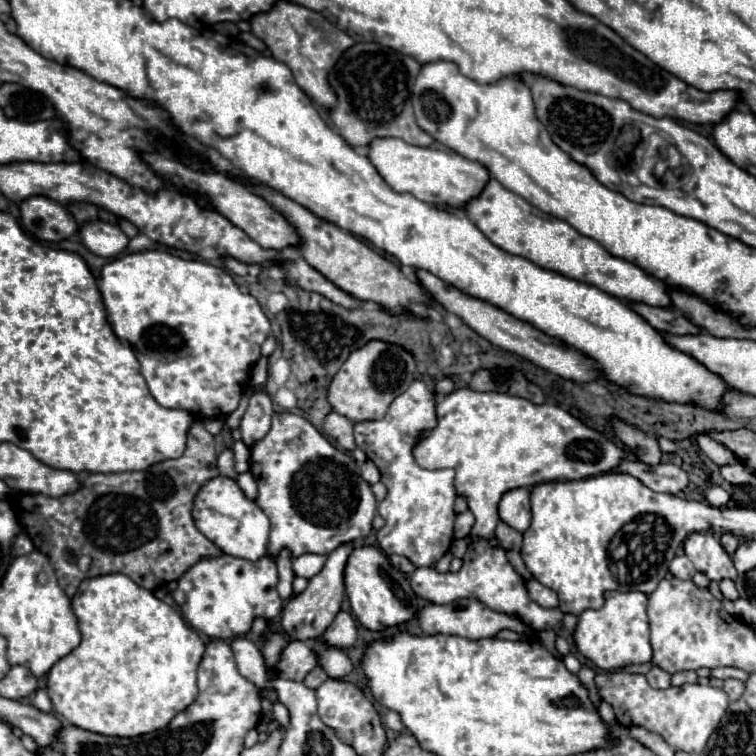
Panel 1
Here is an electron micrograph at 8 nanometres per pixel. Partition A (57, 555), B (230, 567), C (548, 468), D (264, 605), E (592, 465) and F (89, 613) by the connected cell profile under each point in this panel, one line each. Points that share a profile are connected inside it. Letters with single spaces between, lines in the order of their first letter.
A
B D
C E
F

